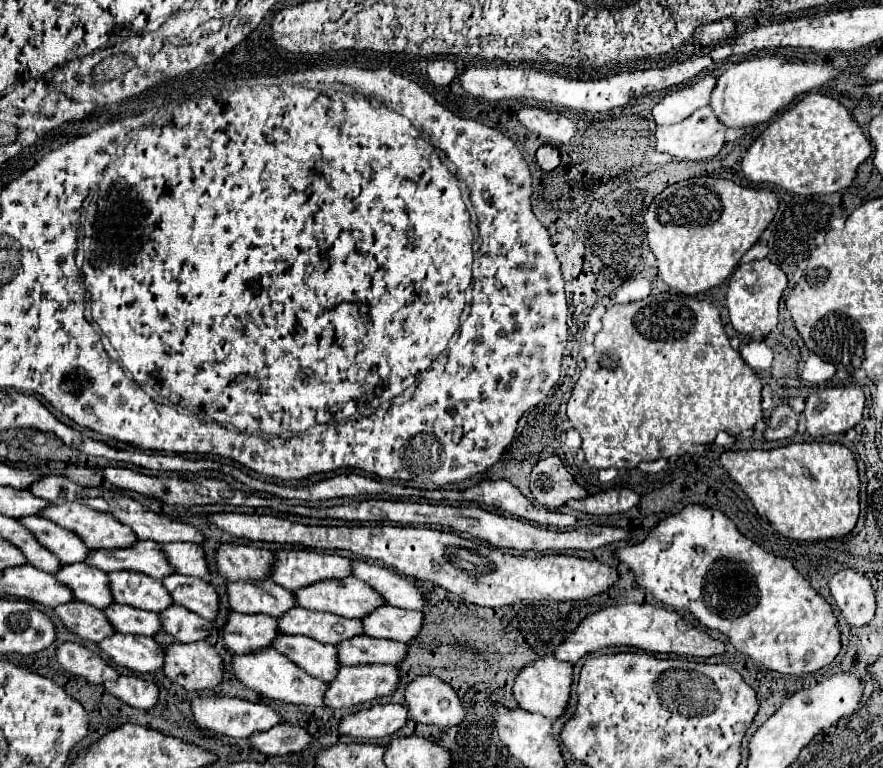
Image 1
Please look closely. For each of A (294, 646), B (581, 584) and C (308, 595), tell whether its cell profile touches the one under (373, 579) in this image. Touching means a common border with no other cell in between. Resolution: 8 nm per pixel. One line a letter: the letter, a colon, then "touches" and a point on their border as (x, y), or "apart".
A: apart
B: touches (381, 566)
C: touches (369, 587)

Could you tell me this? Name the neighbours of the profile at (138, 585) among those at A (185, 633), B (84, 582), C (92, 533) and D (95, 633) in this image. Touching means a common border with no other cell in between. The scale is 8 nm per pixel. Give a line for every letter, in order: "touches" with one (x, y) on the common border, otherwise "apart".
A: touches (165, 607)
B: touches (109, 588)
C: apart
D: apart

